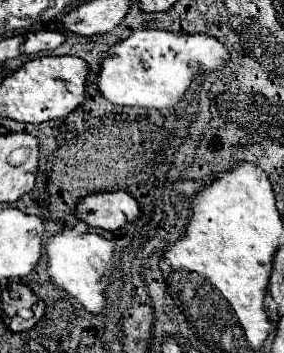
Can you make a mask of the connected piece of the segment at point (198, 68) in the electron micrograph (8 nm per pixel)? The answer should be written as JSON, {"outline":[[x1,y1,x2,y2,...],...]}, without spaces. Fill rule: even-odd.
{"outline":[[145,29,133,31,125,41,119,41,101,63,97,79,103,97,115,105,129,107,153,107,165,109,179,105,185,97,195,73,219,71,231,63,231,53,223,41,199,31,165,31]]}

